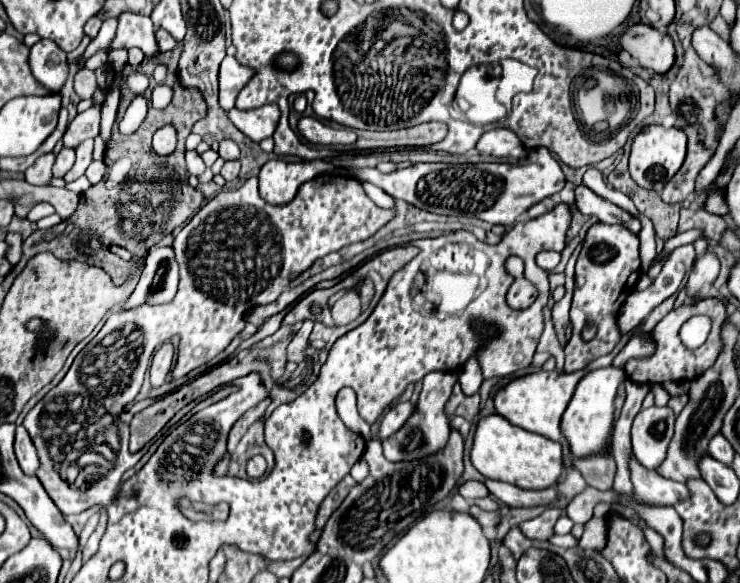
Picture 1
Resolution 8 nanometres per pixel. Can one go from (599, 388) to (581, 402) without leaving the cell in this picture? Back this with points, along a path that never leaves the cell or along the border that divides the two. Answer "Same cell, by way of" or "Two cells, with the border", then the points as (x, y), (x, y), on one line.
Same cell, by way of (594, 403)

